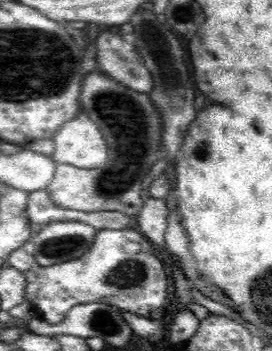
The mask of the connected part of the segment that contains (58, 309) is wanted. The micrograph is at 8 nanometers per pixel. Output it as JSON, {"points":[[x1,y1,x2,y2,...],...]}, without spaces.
{"points":[[132,227,99,230,88,251,78,259,53,266,38,265,24,272,23,301,31,303,37,317,50,325,62,323,72,307,92,301,148,318,152,311,163,307,171,288,166,259,157,258,153,249,153,243]]}

